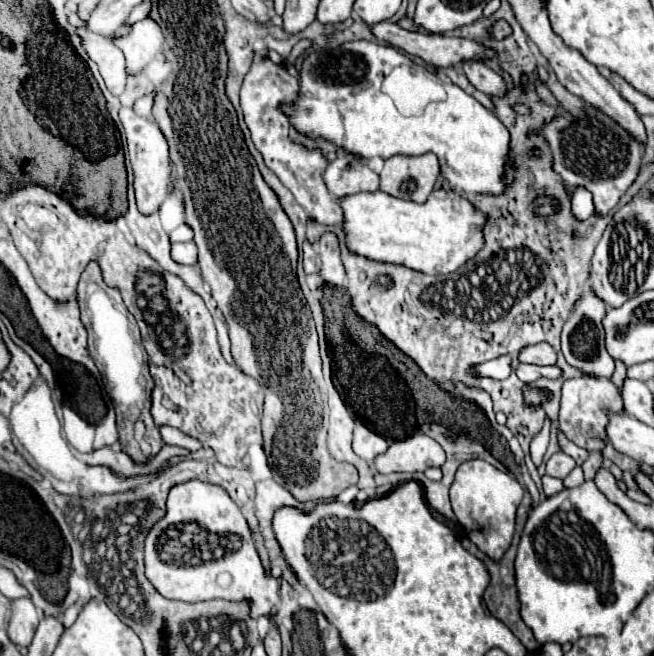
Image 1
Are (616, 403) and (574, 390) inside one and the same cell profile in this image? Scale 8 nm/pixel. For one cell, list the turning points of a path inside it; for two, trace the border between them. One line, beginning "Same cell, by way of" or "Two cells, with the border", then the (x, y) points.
Same cell, by way of (596, 391)

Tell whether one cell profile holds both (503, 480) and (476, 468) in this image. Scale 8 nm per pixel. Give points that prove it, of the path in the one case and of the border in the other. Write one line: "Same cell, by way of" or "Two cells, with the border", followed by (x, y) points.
Same cell, by way of (485, 483)

